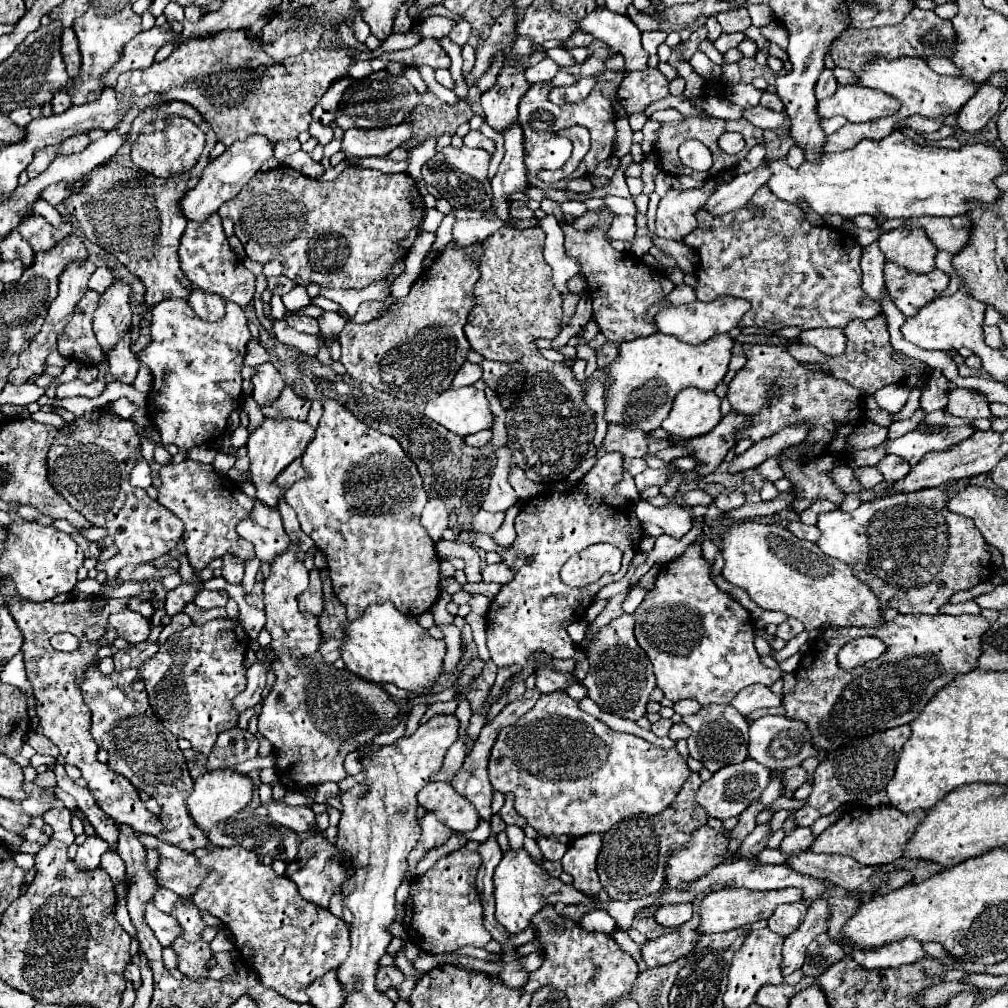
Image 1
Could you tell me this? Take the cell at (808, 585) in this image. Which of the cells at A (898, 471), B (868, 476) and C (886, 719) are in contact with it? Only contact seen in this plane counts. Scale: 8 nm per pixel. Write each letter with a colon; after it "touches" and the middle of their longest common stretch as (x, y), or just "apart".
A: apart
B: apart
C: touches (855, 626)

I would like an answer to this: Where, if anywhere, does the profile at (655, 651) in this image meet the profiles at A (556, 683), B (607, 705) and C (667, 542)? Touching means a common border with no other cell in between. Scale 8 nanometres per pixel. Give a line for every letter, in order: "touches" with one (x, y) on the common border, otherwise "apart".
A: apart
B: touches (644, 650)
C: touches (678, 556)

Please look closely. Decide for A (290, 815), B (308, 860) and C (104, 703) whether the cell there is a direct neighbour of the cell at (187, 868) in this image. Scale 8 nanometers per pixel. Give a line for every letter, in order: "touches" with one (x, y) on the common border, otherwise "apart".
A: apart
B: apart
C: touches (174, 845)

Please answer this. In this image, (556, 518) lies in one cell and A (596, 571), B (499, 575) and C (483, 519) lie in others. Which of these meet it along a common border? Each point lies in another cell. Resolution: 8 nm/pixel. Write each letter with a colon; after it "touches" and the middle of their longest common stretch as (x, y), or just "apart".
A: touches (602, 576)
B: touches (512, 570)
C: touches (483, 533)

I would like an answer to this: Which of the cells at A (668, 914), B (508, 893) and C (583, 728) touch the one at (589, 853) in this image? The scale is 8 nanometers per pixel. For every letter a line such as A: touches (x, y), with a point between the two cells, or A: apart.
A: apart
B: touches (582, 891)
C: touches (587, 834)

